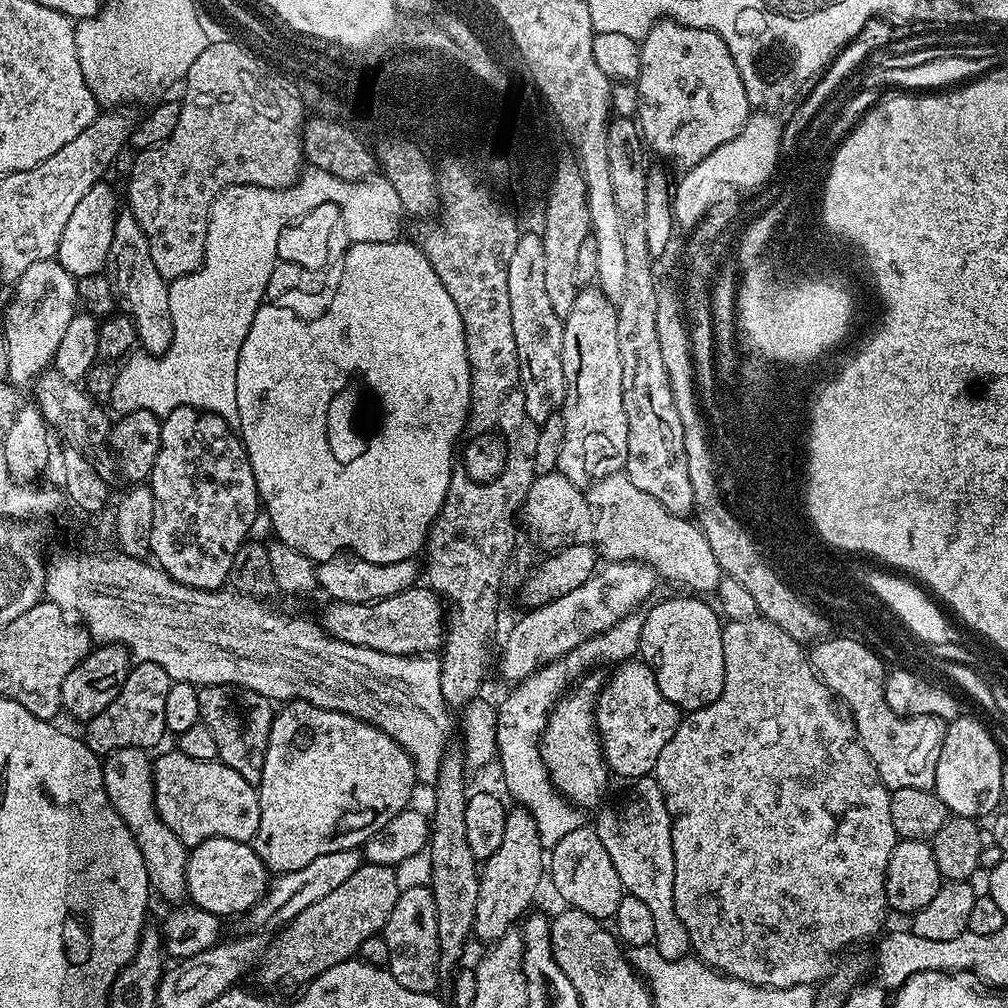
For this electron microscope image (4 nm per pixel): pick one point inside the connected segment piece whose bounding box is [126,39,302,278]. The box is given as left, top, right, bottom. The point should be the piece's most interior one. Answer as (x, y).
(225, 136)

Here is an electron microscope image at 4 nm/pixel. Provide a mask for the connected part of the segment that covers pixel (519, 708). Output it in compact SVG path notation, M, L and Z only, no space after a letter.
M643 615L624 616L613 625L611 634L597 634L587 641L586 647L581 646L575 652L568 653L566 660L567 663L569 662L569 669L564 662L553 662L537 668L536 672L527 680L517 683L513 687L516 689L495 709L494 748L498 756L500 752L500 768L504 771L504 784L508 787L509 794L516 799L517 805L523 806L532 816L540 816L540 824L544 824L544 832L548 832L548 828L552 828L552 820L548 820L548 816L552 816L552 812L556 812L556 808L560 808L560 812L564 812L564 807L568 804L567 800L560 804L560 801L564 799L563 796L556 800L556 795L560 791L553 784L544 784L544 775L548 773L548 768L544 765L544 759L540 753L540 737L543 736L544 728L548 724L548 715L552 713L556 701L569 687L570 681L573 679L572 672L580 674L587 669L584 667L588 664L588 652L592 656L601 652L604 656L620 656L616 658L635 657L640 650L639 636L642 634L643 625Z

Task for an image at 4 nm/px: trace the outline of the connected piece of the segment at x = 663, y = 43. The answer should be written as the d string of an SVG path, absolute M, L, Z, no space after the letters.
M667 18L659 21L644 35L640 50L640 116L638 127L646 141L660 156L673 160L680 170L687 170L718 146L730 142L743 130L750 113L750 91L739 76L740 67L716 32L695 28Z

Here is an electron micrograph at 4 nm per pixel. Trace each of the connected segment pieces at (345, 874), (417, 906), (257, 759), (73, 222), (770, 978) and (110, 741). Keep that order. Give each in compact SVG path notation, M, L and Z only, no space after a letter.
M347 848L345 852L322 854L318 858L314 858L314 862L310 862L310 866L306 866L302 870L279 873L269 883L268 889L264 891L264 897L247 912L246 920L252 927L249 929L256 934L269 934L270 931L273 933L275 930L283 928L295 916L302 914L302 910L306 910L306 906L314 906L314 902L326 898L326 894L338 890L338 886L342 886L342 882L346 882L346 878L350 878L350 874L354 874L360 869L361 863L361 853L355 848Z
M431 887L401 891L386 926L394 930L390 940L386 940L386 947L390 949L388 973L396 979L398 986L406 986L406 990L435 993L436 982L442 977L438 970L438 910L434 906Z
M205 684L198 694L198 706L202 723L210 726L216 736L220 763L230 766L230 770L238 770L246 782L259 785L272 729L273 713L267 712L270 701L254 690L239 688L237 684Z
M108 182L90 186L78 206L74 206L66 222L66 230L62 230L62 238L55 254L55 259L59 260L60 265L72 276L99 276L105 271L110 254L110 241L114 238L117 211L116 196Z
M759 614L747 616L745 620L728 620L723 629L722 694L713 704L688 712L681 719L678 730L674 730L674 738L662 746L662 754L658 754L654 773L672 818L674 906L678 918L689 931L691 951L708 967L733 980L741 980L744 984L753 984L759 988L793 988L803 984L812 986L823 981L829 971L824 960L851 944L860 944L870 939L884 924L884 912L889 911L884 885L886 866L898 839L894 822L890 822L892 794L882 778L878 778L878 770L874 762L870 762L870 754L866 754L860 745L855 724L841 711L832 693L812 669L812 661L805 645L790 638L782 626L765 620Z
M141 660L133 663L128 672L126 682L122 682L122 690L118 690L118 698L102 710L95 718L87 721L82 739L91 752L103 758L109 752L117 752L123 748L143 748L152 750L152 747L166 736L166 693L170 690L173 680L168 677L166 670L154 662Z

